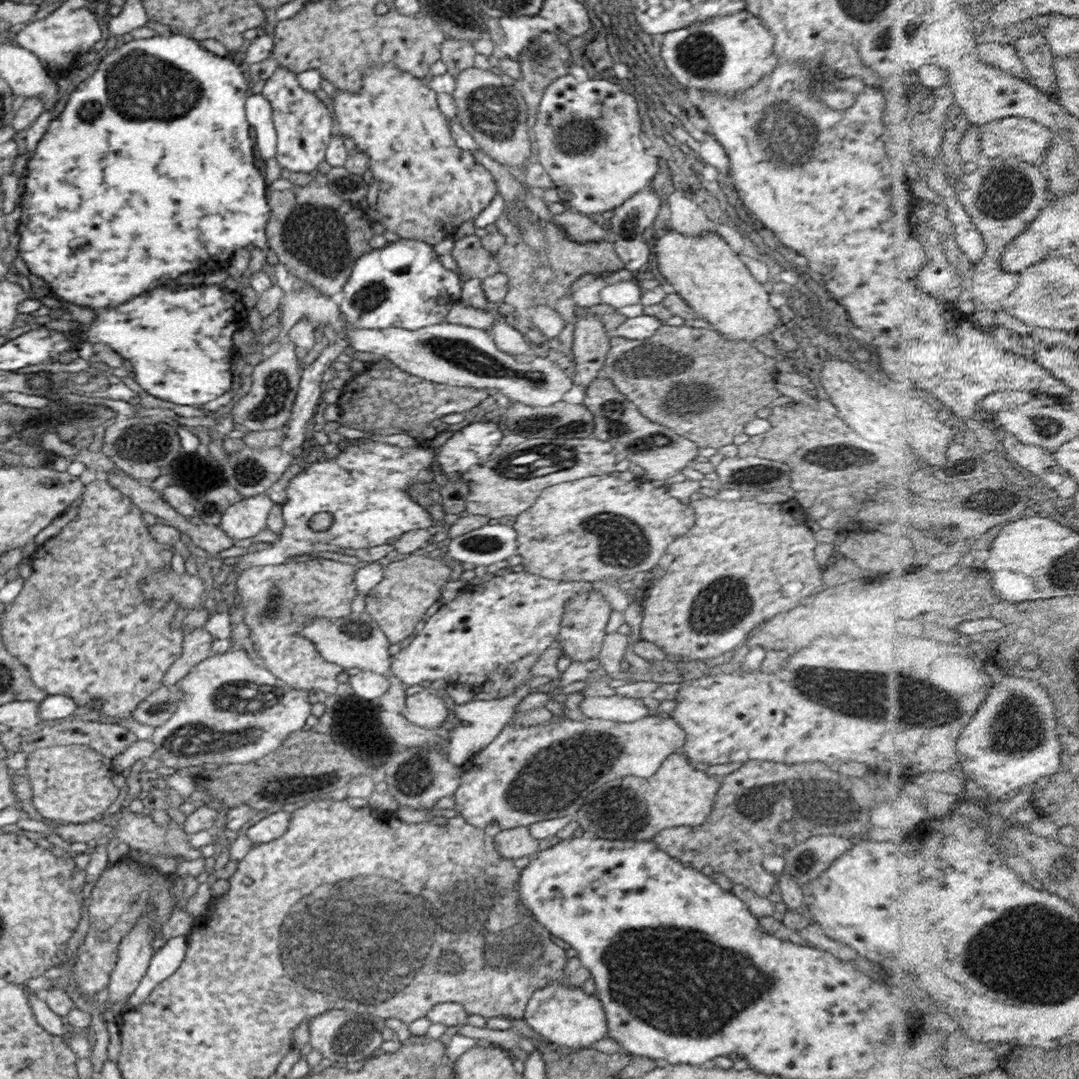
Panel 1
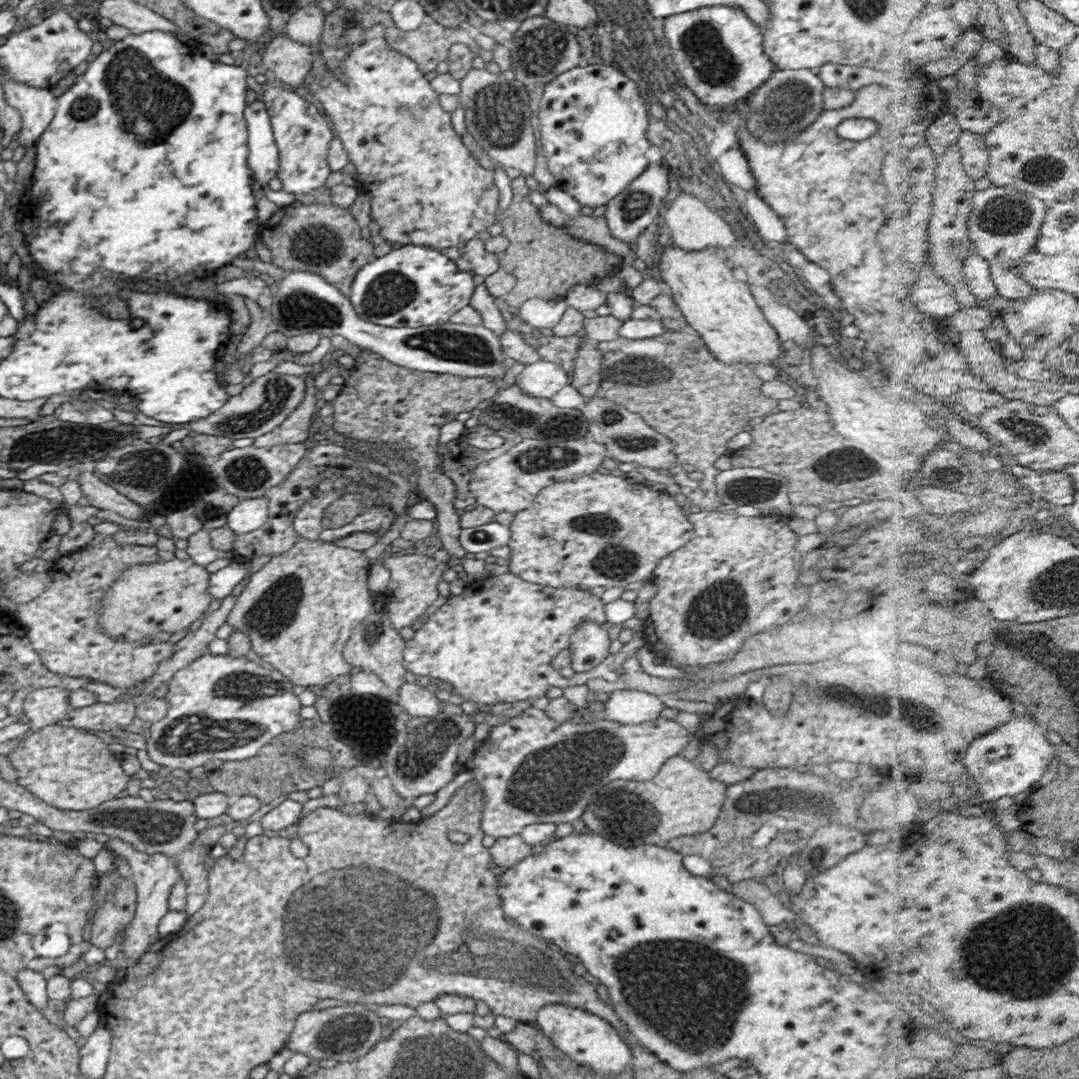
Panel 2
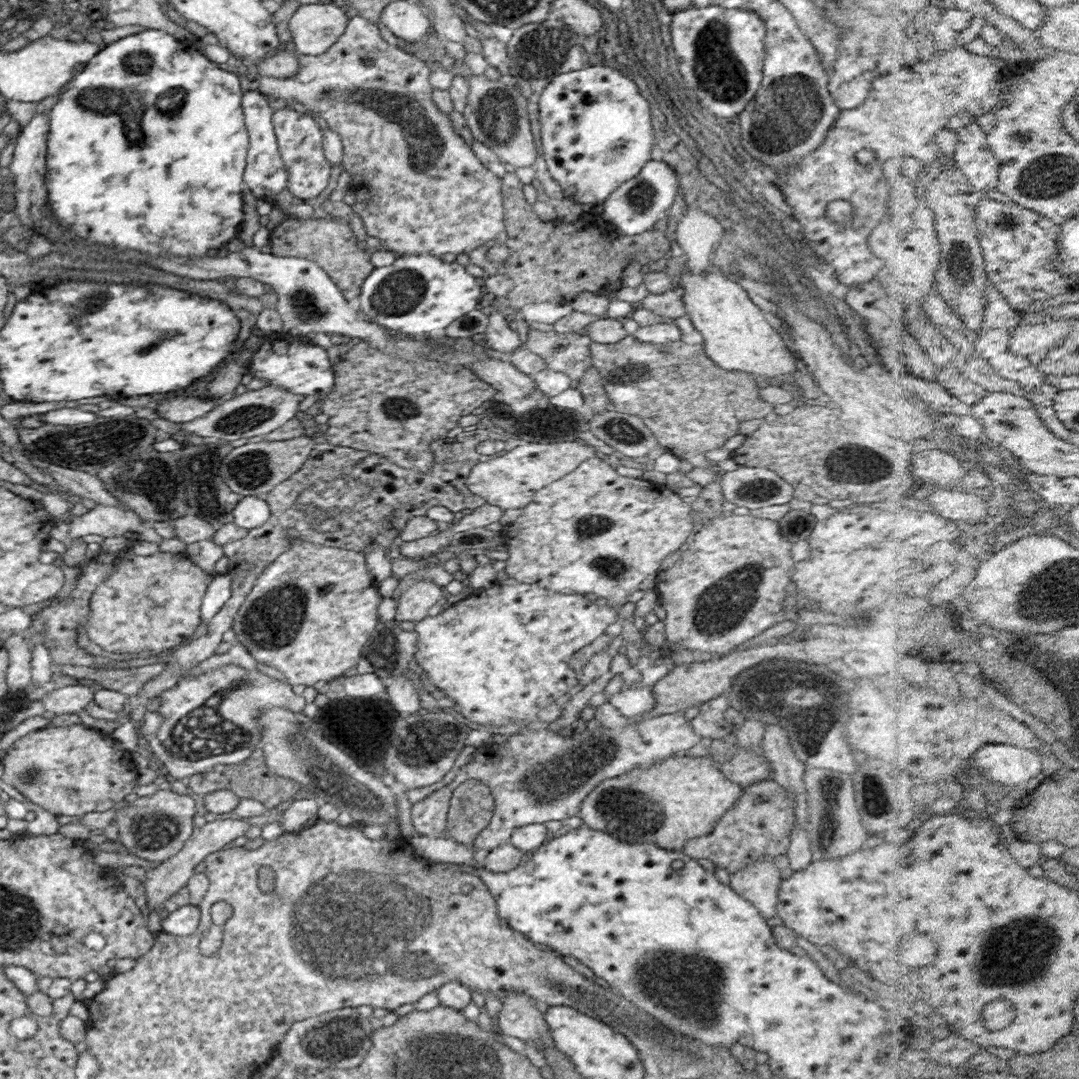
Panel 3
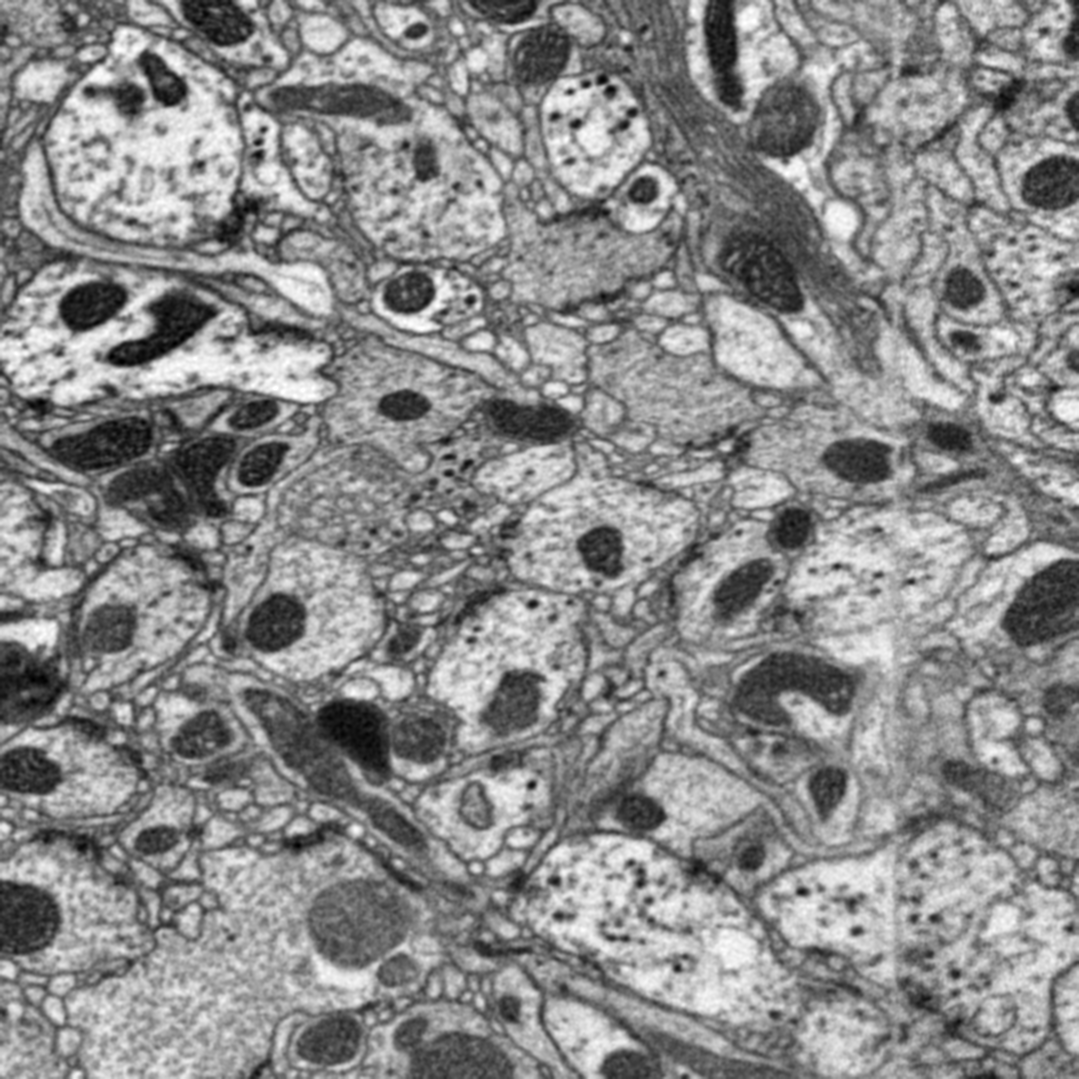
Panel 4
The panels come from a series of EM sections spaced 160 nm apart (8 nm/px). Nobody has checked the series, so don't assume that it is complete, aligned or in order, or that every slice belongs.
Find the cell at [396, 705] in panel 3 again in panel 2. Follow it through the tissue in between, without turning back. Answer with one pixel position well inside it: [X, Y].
[417, 701]

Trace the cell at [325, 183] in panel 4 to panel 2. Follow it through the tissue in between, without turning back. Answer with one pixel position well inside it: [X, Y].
[303, 137]

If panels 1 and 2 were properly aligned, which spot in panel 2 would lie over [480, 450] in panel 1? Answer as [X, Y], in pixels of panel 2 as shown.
[482, 443]

